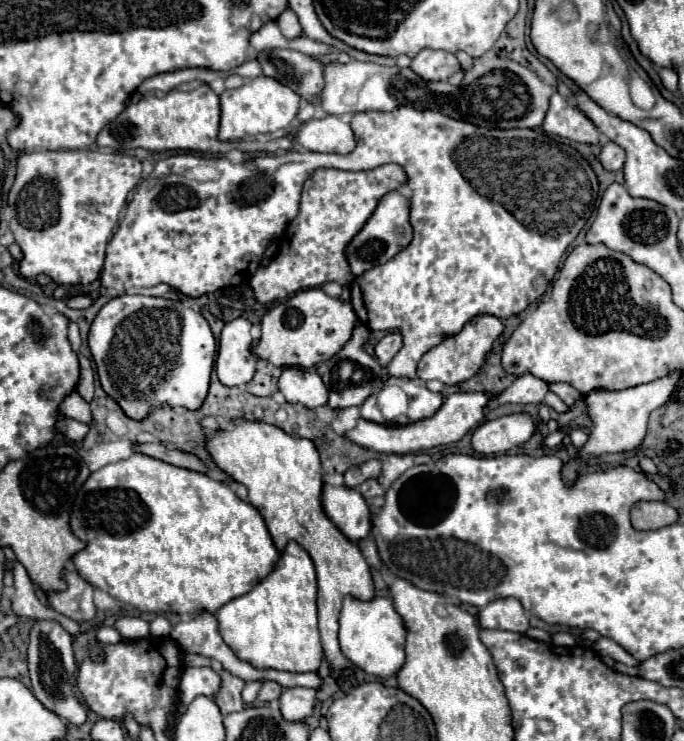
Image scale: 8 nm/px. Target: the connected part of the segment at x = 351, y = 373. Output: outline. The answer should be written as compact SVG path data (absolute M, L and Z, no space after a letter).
M363 324L355 326L351 340L333 358L327 360L327 370L323 374L323 382L329 390L327 406L339 408L339 410L349 408L349 406L361 406L363 400L367 400L375 390L379 390L383 386L383 368L381 368L381 364L363 350L363 342L365 342L367 334L369 334L367 326L363 326Z

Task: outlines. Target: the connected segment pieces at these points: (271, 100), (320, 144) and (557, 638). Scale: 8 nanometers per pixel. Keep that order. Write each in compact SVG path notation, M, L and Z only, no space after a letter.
M259 76L245 86L225 90L221 94L221 126L219 140L241 140L245 136L255 136L263 132L277 132L287 128L297 116L301 98L275 78Z
M325 116L305 122L297 134L297 142L311 152L323 154L349 154L355 150L355 134L339 116Z
M555 632L555 634L551 634L551 642L557 646L575 646L577 644L577 640L571 632Z

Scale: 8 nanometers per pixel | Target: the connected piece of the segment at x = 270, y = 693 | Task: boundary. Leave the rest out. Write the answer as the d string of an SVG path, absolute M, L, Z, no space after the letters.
M263 682L261 684L261 690L259 690L259 700L261 702L277 700L281 696L281 692L283 692L283 688L277 682Z

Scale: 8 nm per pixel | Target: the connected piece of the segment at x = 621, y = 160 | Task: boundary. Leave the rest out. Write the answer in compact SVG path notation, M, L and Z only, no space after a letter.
M609 140L609 142L603 144L599 160L601 160L605 170L621 170L623 164L625 164L625 150L619 144Z

